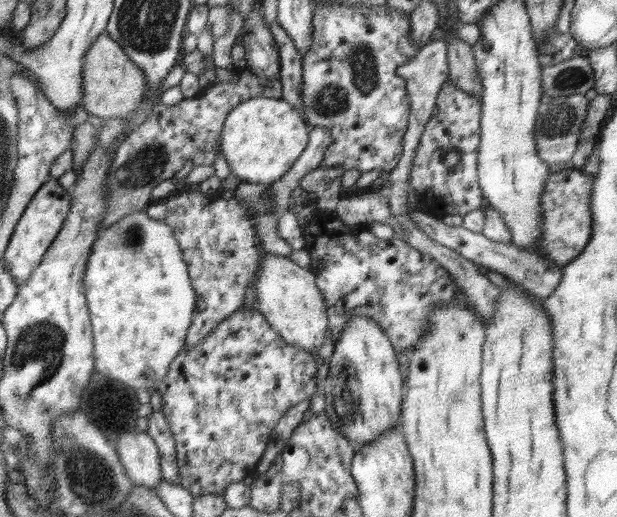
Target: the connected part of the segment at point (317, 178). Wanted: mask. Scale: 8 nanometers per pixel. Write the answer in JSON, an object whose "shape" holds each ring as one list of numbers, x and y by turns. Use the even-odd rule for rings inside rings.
{"shape":[[318,167,303,177,300,187,305,192,316,194,317,209,335,212,340,202,342,177,341,169]]}

